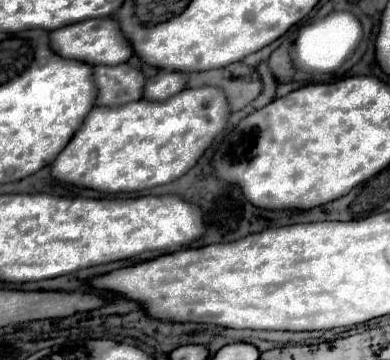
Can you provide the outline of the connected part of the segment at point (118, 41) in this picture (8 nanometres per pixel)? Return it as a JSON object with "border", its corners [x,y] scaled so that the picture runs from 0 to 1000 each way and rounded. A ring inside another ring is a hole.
{"border":[[[249,50],[249,56],[213,56],[197,67],[177,67],[167,78],[131,89],[131,133],[172,161],[213,167],[223,178],[310,178],[341,156],[341,133],[331,133],[331,111],[310,100],[300,78],[300,56],[290,50]]]}

